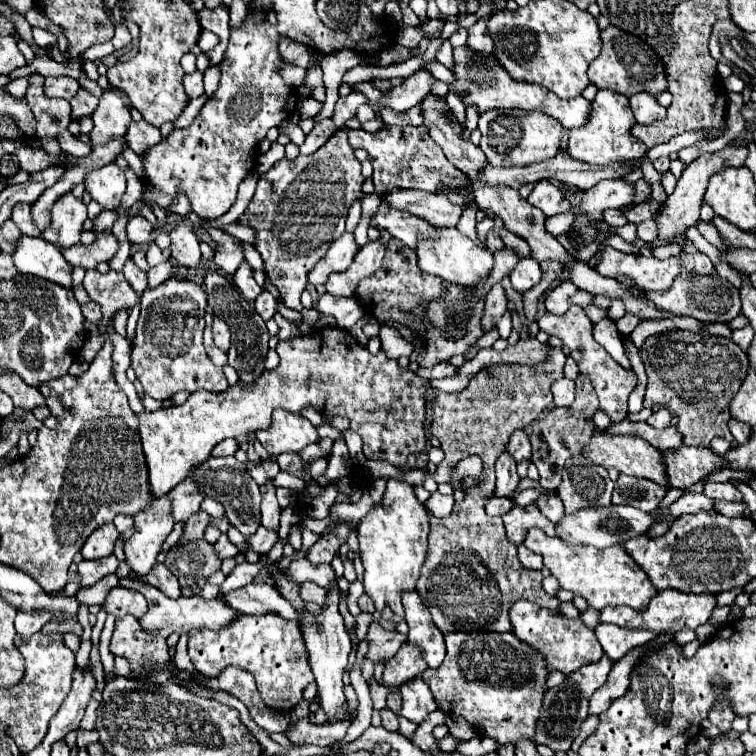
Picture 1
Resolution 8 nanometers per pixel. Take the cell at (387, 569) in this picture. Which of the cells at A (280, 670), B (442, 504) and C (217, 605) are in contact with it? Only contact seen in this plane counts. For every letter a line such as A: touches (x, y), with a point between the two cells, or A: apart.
A: apart
B: touches (427, 510)
C: apart

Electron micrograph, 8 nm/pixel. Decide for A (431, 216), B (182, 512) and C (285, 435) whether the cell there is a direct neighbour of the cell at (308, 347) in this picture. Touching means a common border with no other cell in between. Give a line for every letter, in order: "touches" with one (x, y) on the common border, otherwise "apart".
A: apart
B: touches (178, 483)
C: touches (271, 417)

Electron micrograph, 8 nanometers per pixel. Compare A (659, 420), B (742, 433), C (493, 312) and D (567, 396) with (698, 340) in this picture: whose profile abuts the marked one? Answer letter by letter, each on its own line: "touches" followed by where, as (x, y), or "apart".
A: touches (666, 407)
B: touches (729, 429)
C: apart
D: apart

